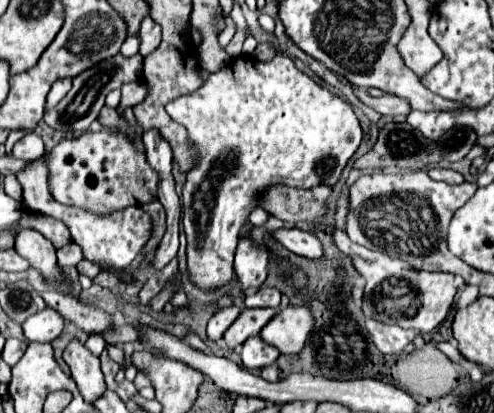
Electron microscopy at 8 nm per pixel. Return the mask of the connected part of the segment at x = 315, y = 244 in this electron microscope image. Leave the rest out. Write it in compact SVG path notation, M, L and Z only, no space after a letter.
M278 228L278 230L272 230L270 236L274 240L278 240L286 250L298 254L298 256L306 256L306 258L320 258L322 256L322 244L320 240L310 234L310 232L304 232L300 228Z

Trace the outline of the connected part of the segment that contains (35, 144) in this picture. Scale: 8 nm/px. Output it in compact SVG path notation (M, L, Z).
M28 132L22 140L18 140L12 148L12 156L18 160L36 160L44 154L44 144L42 138L36 136L34 132Z

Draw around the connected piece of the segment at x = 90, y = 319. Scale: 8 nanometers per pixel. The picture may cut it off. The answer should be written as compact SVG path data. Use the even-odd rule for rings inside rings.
M46 290L46 292L42 292L42 298L50 308L60 312L60 316L64 316L64 320L76 324L84 332L102 332L104 328L108 328L112 324L110 314L96 310L88 304L82 304L70 296L62 296L58 290Z

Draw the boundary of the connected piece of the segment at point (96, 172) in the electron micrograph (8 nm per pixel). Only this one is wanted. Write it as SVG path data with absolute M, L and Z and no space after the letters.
M98 130L84 132L72 140L62 140L46 156L46 164L50 168L50 192L62 204L94 212L112 212L156 200L156 172L148 166L146 156L120 132Z

